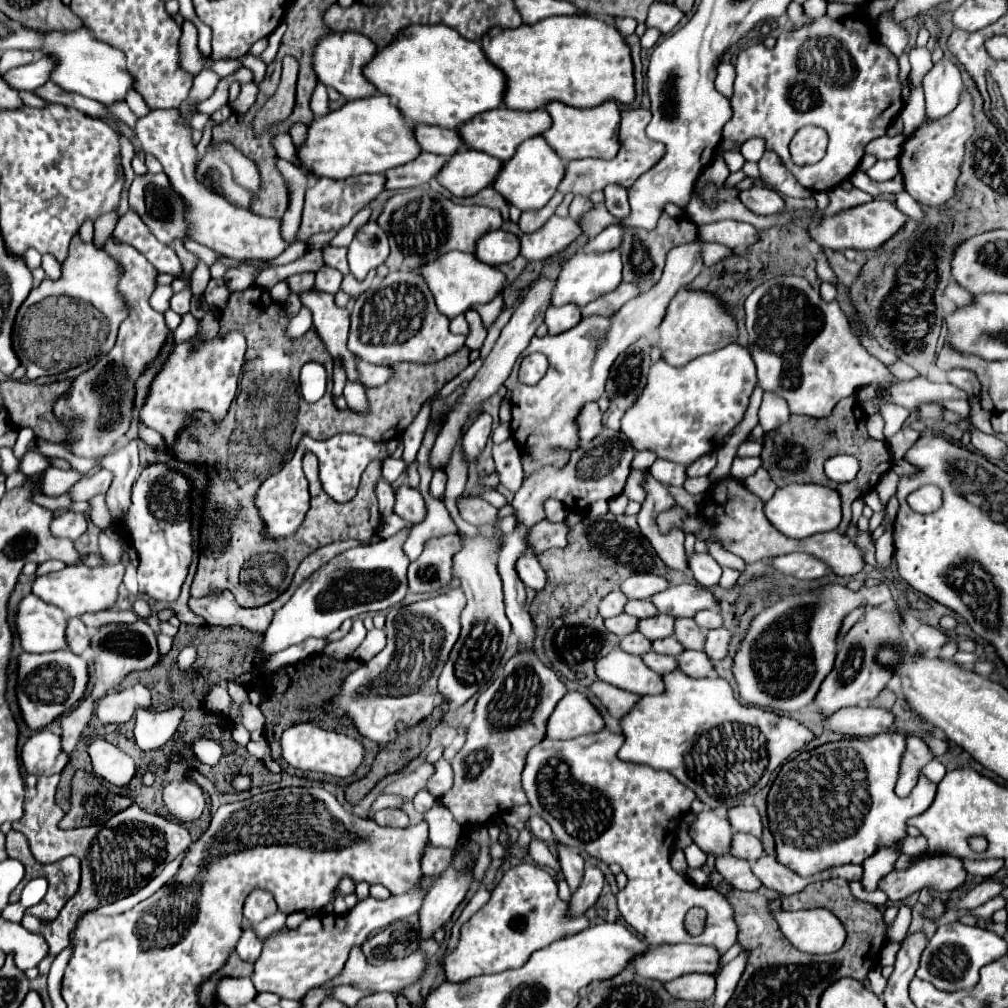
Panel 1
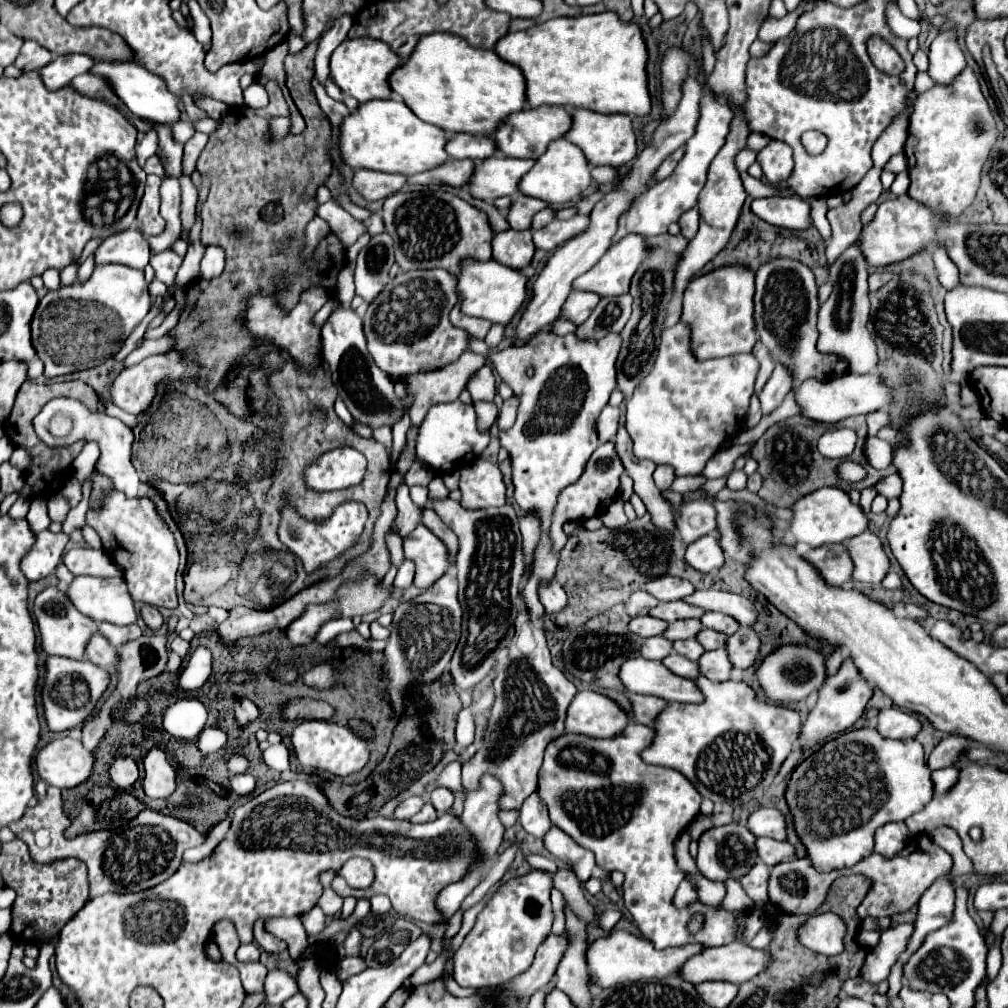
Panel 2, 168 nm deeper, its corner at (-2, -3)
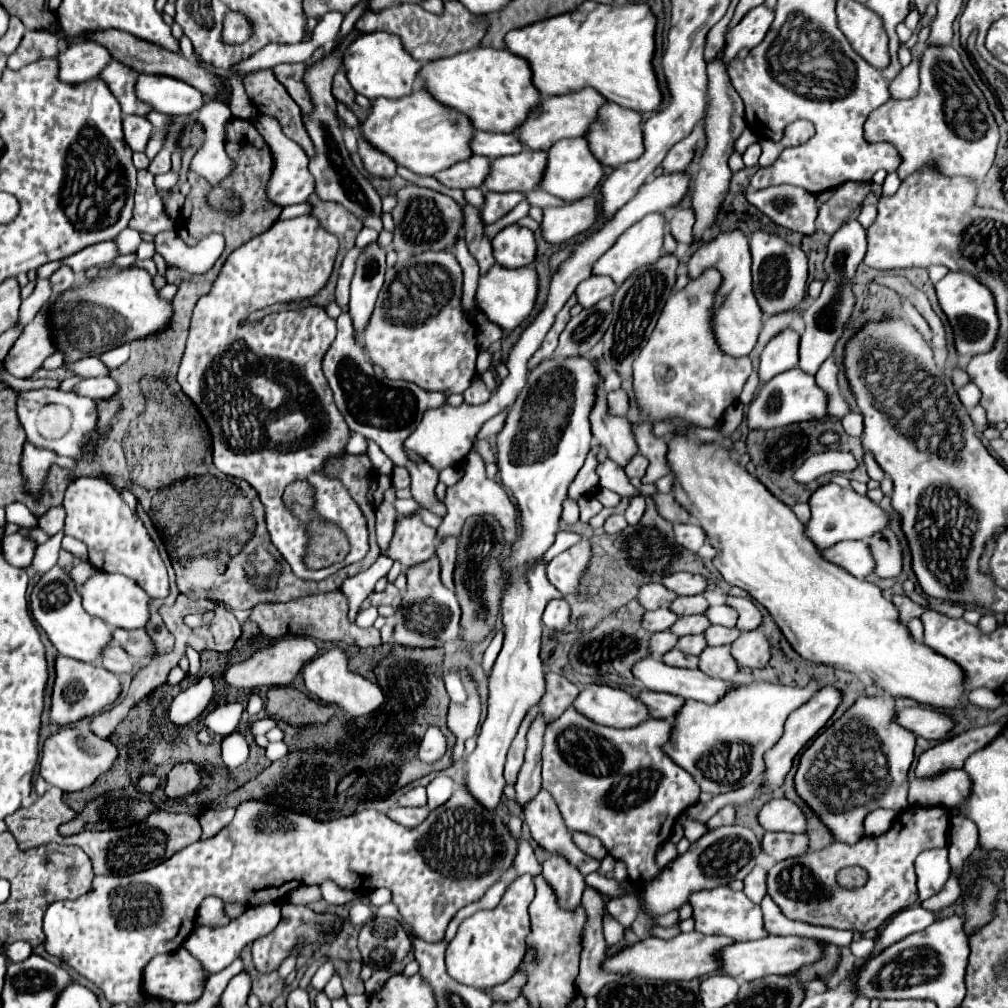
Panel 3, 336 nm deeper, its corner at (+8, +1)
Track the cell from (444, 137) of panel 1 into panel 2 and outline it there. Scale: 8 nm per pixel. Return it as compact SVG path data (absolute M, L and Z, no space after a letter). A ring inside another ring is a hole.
M454 134L446 140L446 152L450 158L470 158L478 162L492 156L496 146L484 134Z

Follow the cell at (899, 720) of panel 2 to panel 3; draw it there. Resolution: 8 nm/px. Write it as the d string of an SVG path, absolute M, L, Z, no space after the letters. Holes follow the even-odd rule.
M924 706L914 708L902 708L898 710L898 724L906 726L910 732L926 738L926 740L944 740L946 734L956 726L952 716L930 710Z

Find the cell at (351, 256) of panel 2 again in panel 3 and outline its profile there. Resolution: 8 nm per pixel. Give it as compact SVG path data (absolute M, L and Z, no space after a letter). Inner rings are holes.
M363 227L357 235L355 246L358 248L362 248L369 243L376 241L378 239L378 235L379 234L376 232L376 230Z

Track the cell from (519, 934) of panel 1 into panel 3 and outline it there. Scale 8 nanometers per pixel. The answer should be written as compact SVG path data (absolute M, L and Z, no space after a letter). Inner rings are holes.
M524 874L510 884L502 902L494 910L482 910L466 918L460 924L454 940L446 948L448 974L458 982L480 990L488 990L492 986L510 980L526 952L526 948L522 950L522 946L526 946L524 940L526 934L530 932L528 906L532 900L534 900L534 882L530 874Z

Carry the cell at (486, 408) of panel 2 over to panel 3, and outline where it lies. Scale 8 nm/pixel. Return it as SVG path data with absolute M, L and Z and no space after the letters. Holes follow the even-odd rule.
M474 378L470 388L464 392L466 404L484 404L488 398L490 398L490 392L488 392L486 384L482 382L482 378Z

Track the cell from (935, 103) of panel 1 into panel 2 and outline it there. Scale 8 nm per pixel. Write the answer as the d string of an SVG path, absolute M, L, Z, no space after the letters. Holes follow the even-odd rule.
M940 32L930 46L928 76L938 86L950 86L956 76L966 68L964 54L956 42L956 32Z

